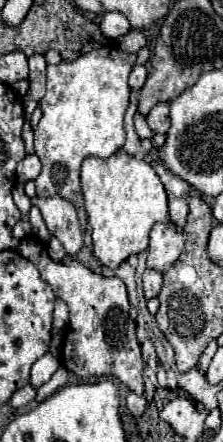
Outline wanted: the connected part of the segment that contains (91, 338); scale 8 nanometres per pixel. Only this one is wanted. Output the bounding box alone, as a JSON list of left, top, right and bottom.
[18,235,144,395]

